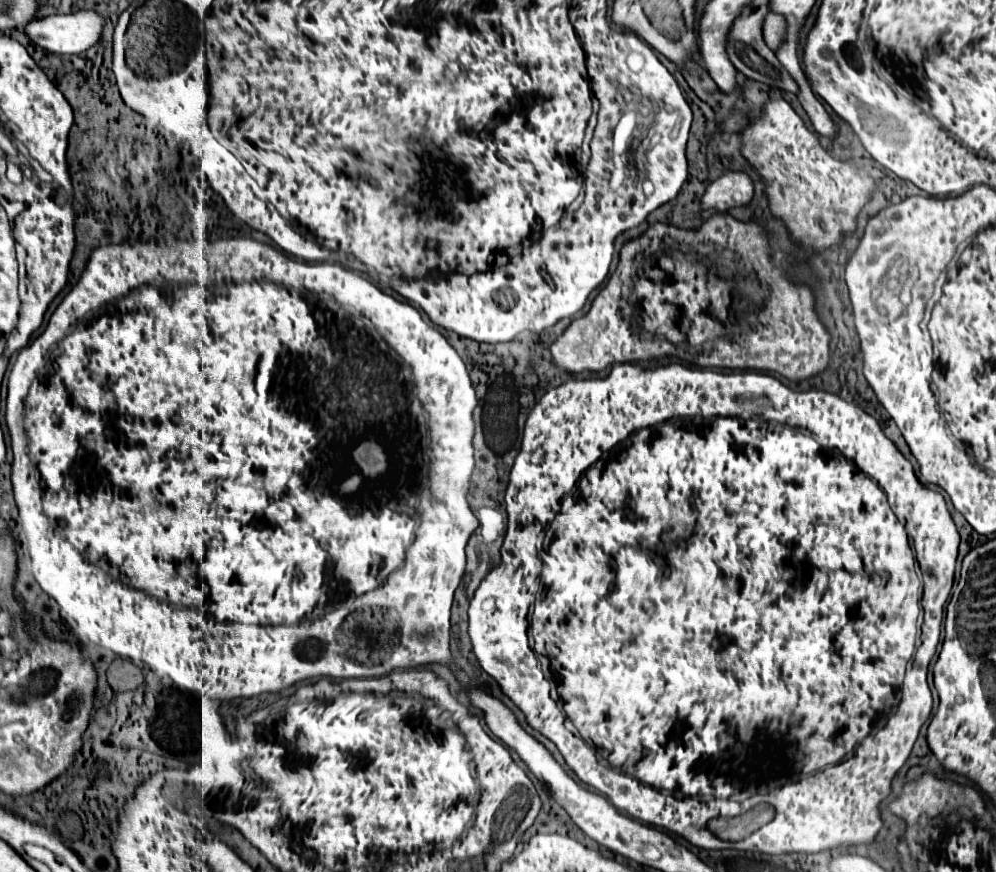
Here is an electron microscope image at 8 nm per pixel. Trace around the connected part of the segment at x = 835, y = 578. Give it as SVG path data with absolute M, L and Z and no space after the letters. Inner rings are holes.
M621 363L621 365L615 365L615 367L613 367L613 369L611 369L611 373L609 373L609 375L607 375L607 377L597 377L597 379L571 379L571 381L567 381L567 383L563 383L563 385L559 385L559 387L555 387L555 389L549 389L549 391L547 391L547 393L545 393L545 395L543 395L543 397L541 397L541 399L539 399L539 401L537 401L537 405L535 405L535 407L533 407L533 409L531 409L531 413L529 413L529 417L527 417L527 423L525 423L525 435L523 435L523 445L521 445L521 453L519 453L519 455L517 455L517 459L515 459L515 465L513 465L513 469L511 469L511 475L509 475L509 487L507 487L507 493L505 493L505 503L507 503L507 513L509 513L509 527L507 527L507 533L505 533L505 541L503 541L503 547L501 547L501 553L503 553L503 563L501 563L501 565L499 565L499 567L495 567L495 569L493 569L493 571L491 571L491 573L489 573L489 575L487 575L487 577L485 577L485 579L483 579L483 581L481 581L481 585L479 585L479 589L477 589L477 591L475 591L475 597L473 597L473 599L471 599L471 605L469 605L469 637L471 637L471 643L473 643L473 651L475 651L475 655L477 655L477 661L479 661L479 665L481 665L481 667L483 667L483 669L485 669L485 671L487 671L487 673L489 673L489 675L491 675L491 677L493 677L493 679L495 679L495 681L497 681L497 683L499 683L499 685L501 685L501 689L503 689L503 693L505 693L505 695L507 695L507 697L509 697L509 699L511 699L511 701L513 701L513 703L515 703L515 705L517 705L517 707L519 707L519 709L521 709L521 711L523 711L523 713L525 713L525 717L527 717L527 723L529 723L529 725L531 725L531 727L533 727L533 729L535 729L535 731L539 731L539 733L543 733L543 735L545 735L545 737L547 737L547 739L551 739L551 741L553 741L553 743L555 743L555 745L557 745L557 749L559 749L559 751L561 751L561 755L563 755L563 759L565 759L565 763L567 763L567 765L569 765L569 769L571 769L571 771L573 771L573 773L575 773L575 775L577 775L577 777L579 777L579 779L581 779L581 781L583 781L583 783L585 783L585 785L589 785L589 787L593 787L593 789L597 789L597 791L599 791L599 793L601 793L601 795L605 795L605 797L607 797L607 799L609 799L609 801L611 801L611 805L613 805L613 807L615 807L615 809L617 809L617 811L621 811L621 813L623 813L623 811L625 811L625 813L627 813L627 815L631 815L631 817L633 817L633 819L637 819L637 821L641 821L641 823L647 823L647 825L653 825L653 827L661 827L661 829L667 829L667 831L671 831L671 833L677 833L677 835L681 835L681 837L683 837L683 839L687 839L687 841L689 841L689 843L691 843L691 845L695 845L695 847L701 847L701 849L729 849L729 847L735 847L735 849L745 849L745 851L761 851L761 853L769 853L769 855L779 855L779 853L819 853L819 851L831 851L831 849L839 849L839 847L853 847L853 845L869 845L869 843L873 843L873 841L875 841L875 837L877 837L877 833L879 833L879 829L881 829L881 827L883 827L883 819L881 819L881 813L879 813L879 805L881 805L881 801L885 801L885 799L887 799L887 797L889 797L889 795L891 795L891 781L893 781L893 777L895 777L895 775L897 775L897 771L899 771L899 769L901 769L901 767L903 767L903 763L905 763L905 761L907 761L907 757L909 757L909 753L911 753L911 749L913 749L913 743L915 743L915 739L917 739L917 735L919 735L919 729L921 729L921 727L923 727L923 723L925 723L925 721L927 721L927 719L929 719L929 717L930 717L930 716L931 716L931 714L932 714L932 708L933 708L933 698L932 698L932 693L931 693L931 689L929 689L929 685L927 685L927 667L929 667L929 661L931 661L931 659L933 659L933 656L934 656L934 655L935 655L935 653L936 653L936 650L937 650L937 646L938 646L938 643L939 643L939 638L940 638L940 631L941 631L941 615L943 615L943 605L945 605L945 601L947 601L947 597L949 597L949 593L951 593L951 587L953 587L953 571L955 571L955 561L957 561L957 547L959 547L959 533L957 533L957 527L955 527L955 523L953 523L953 519L951 519L951 515L949 515L949 511L947 511L947 505L945 505L945 499L943 499L943 495L939 495L939 493L937 493L937 491L931 491L931 489L929 489L929 487L925 487L925 485L923 485L923 483L921 483L921 481L919 481L919 479L917 479L917 475L915 475L915 471L913 471L913 465L911 465L911 463L909 463L909 461L907 461L907 459L905 459L905 457L903 457L903 455L901 455L901 453L899 453L899 449L897 449L897 447L895 447L895 445L893 445L893 443L891 443L891 441L889 441L889 439L887 439L887 437L885 437L885 433L883 433L883 429L881 429L881 427L879 427L879 423L877 423L877 421L875 421L875 417L871 417L871 415L869 415L869 413L865 413L865 411L863 411L863 409L861 409L861 407L857 407L857 405L855 405L855 403L847 403L847 401L845 401L845 399L841 399L841 397L839 397L839 395L833 395L833 393L830 393L830 392L827 392L827 391L815 391L815 389L813 389L813 391L793 391L793 390L792 390L792 389L790 389L790 388L789 388L789 387L788 387L788 386L786 386L786 385L784 385L784 384L783 384L783 383L781 383L781 381L779 381L779 379L776 379L776 378L775 378L775 377L774 377L774 376L772 376L772 375L770 375L770 374L768 374L768 373L763 373L763 372L759 372L759 371L745 371L745 373L741 373L741 371L733 371L733 373L715 373L715 371L709 371L709 369L691 369L691 367L685 367L685 365L681 365L681 363L671 363L671 365L655 365L655 367L651 367L651 369L643 369L643 367L641 367L641 365L631 365L631 363ZM789 425L793 425L793 427L801 427L801 429L807 429L807 431L811 431L811 435L813 435L813 437L817 437L817 439L813 439L813 437L811 437L811 435L805 435L805 433L801 433L801 431L799 431L799 429L793 429L793 427L789 427ZM897 517L899 517L899 519L905 519L905 527L903 527L903 525L901 525L901 523L899 523L899 519L897 519ZM519 527L539 527L539 529L541 529L541 533L539 533L539 537L535 537L535 533L519 533ZM907 535L909 535L909 537L911 537L911 539L913 539L913 549L915 549L915 555L917 555L917 563L919 563L919 569L921 569L921 575L923 575L923 587L921 587L921 583L919 583L919 577L917 577L917 571L916 571L916 570L915 570L915 558L914 558L914 553L913 553L913 549L911 549L911 545L909 545L909 537L907 537ZM921 591L923 591L923 595L922 595L922 600L921 600L921 605L922 605L922 609L923 609L923 612L924 612L924 619L923 619L923 625L921 625L921 631L923 631L923 633L921 633L921 641L923 641L923 643L921 643L921 647L917 647L917 651L915 651L915 633L917 633L917 615L919 615L919 599L921 599ZM534 601L535 601L535 605L533 605L533 617L531 617L531 635L533 635L533 639L535 639L535 653L537 653L537 655L543 655L543 651L545 651L545 655L543 655L543 657L545 657L545 659L547 659L547 661L549 661L549 671L551 671L551 677L553 677L553 681L555 681L555 687L557 687L557 693L559 693L559 697L561 697L561 699L563 699L563 711L565 711L565 715L567 715L567 717L569 717L569 719L571 719L571 723L573 723L573 725L575 725L575 729L577 729L577 731L579 731L579 735L581 735L581 737L577 737L577 735L575 735L575 737L573 737L573 733L571 733L571 731L567 731L567 729L565 729L565 725L563 725L563 723L565 723L565 717L563 717L563 713L561 713L561 711L559 711L559 707L557 707L557 703L555 703L555 701L553 701L553 699L551 699L551 695L549 695L549 691L551 691L551 685L549 685L549 683L547 683L547 679L545 679L545 677L543 677L543 671L541 671L541 669L539 669L539 661L537 661L537 657L535 657L535 653L533 653L533 651L531 651L531 649L529 649L529 640L528 640L528 634L527 634L527 632L528 632L528 628L529 628L529 621L528 621L528 618L527 618L527 615L528 615L528 611L529 611L529 608L530 608L530 605L531 605L531 603L532 603L532 602L534 602ZM913 651L915 651L915 657L913 657L913 665L911 665L911 669L909 669L909 671L907 671L907 673L905 673L905 669L907 669L907 663L909 663L909 659L911 659L911 655L913 655ZM895 705L897 705L897 711L895 711L895 713L893 713L893 715L891 715L891 717L889 717L889 721L887 721L887 725L885 725L885 727L883 727L883 729L881 729L881 731L877 731L877 733L875 733L875 735L871 735L871 737L867 737L867 735L869 735L869 733L871 733L871 727L873 727L873 721L875 721L875 719L877 719L877 717L879 717L879 715L881 715L881 713L885 713L885 715L887 715L887 713L889 713L889 711L891 711L891 707L895 707ZM775 781L783 781L783 785L785 785L785 787L781 787L781 793L775 793L775 791L771 791L771 793L767 793L767 791L765 791L765 789L767 789L767 787L773 787L773 785L775 785ZM757 793L767 793L767 795L765 795L765 803L769 803L769 805L773 805L773 807L775 807L775 817L773 817L773 821L769 821L769 823L767 823L767 825L763 825L763 827L761 827L761 829L759 829L759 831L755 831L755 833L753 833L753 835L749 835L749 837L747 837L747 839L743 839L743 841L737 841L737 843L731 843L731 841L721 841L721 839L719 839L719 837L715 837L715 835L713 835L713 833L711 833L711 831L709 831L709 829L707 829L707 823L709 823L709 819L713 819L713 817L719 817L719 815L725 815L725 817L735 817L735 815L741 815L741 813L745 813L745 811L747 811L747 809L749 809L749 803L745 803L745 797L747 797L747 799L749 799L749 797L753 797L753 795L757 795ZM705 795L711 795L711 797L713 797L713 799L711 799L711 801L707 801L707 803L705 803L705 801L699 801L699 799L697 799L697 797L705 797Z

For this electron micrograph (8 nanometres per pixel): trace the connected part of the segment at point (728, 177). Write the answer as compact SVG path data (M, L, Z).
M729 171L707 187L707 193L703 195L703 209L715 207L717 211L723 213L731 207L745 205L751 201L753 189L755 189L755 183L749 173Z

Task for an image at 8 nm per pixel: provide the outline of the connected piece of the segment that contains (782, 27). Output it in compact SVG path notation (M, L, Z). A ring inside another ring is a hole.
M771 13L765 19L765 41L769 41L769 47L777 51L783 41L783 33L787 33L787 21L783 15Z

